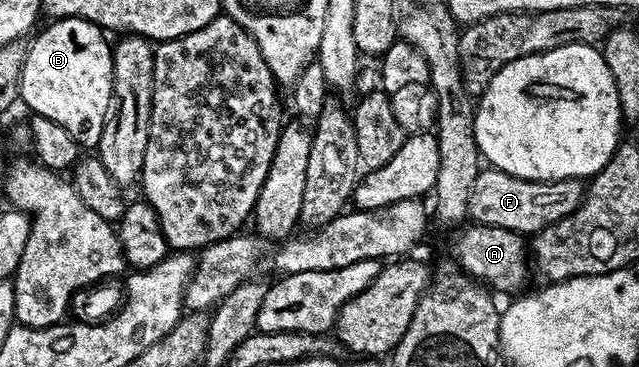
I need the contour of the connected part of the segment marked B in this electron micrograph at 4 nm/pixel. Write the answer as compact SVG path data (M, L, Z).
M62 17L48 24L52 25L46 26L40 34L37 32L31 38L20 76L19 100L25 101L35 116L54 119L54 123L66 127L77 145L99 146L106 111L112 98L112 45L104 38L107 37L105 30L81 17Z

